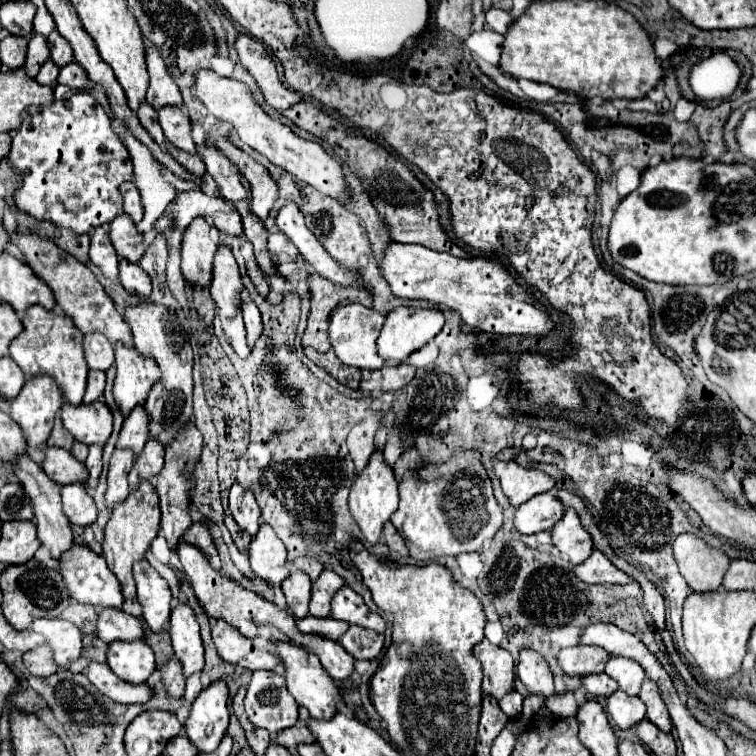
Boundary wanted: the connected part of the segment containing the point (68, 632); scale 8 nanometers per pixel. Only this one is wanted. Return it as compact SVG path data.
M38 619L32 623L32 629L46 637L46 645L50 645L58 667L68 667L74 659L80 657L82 633L70 621Z

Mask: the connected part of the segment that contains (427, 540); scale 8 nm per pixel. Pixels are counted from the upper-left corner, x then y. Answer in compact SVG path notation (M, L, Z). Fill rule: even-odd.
M462 451L448 463L426 465L420 471L406 473L400 483L400 505L390 521L404 537L414 561L428 563L436 557L478 551L502 527L502 511L480 463L480 453Z

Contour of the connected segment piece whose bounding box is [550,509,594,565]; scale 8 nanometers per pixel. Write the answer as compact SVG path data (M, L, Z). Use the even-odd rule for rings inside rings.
M566 509L562 521L558 521L558 525L554 525L552 533L552 545L570 559L572 565L582 563L584 559L590 557L592 553L592 545L590 545L590 535L584 531L578 513L574 509Z

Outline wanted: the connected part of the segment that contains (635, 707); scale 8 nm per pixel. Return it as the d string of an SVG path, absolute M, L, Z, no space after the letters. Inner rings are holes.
M614 691L608 697L608 705L606 711L610 715L610 719L620 727L620 729L630 729L634 727L638 721L644 719L646 707L638 697L626 695L624 691Z

